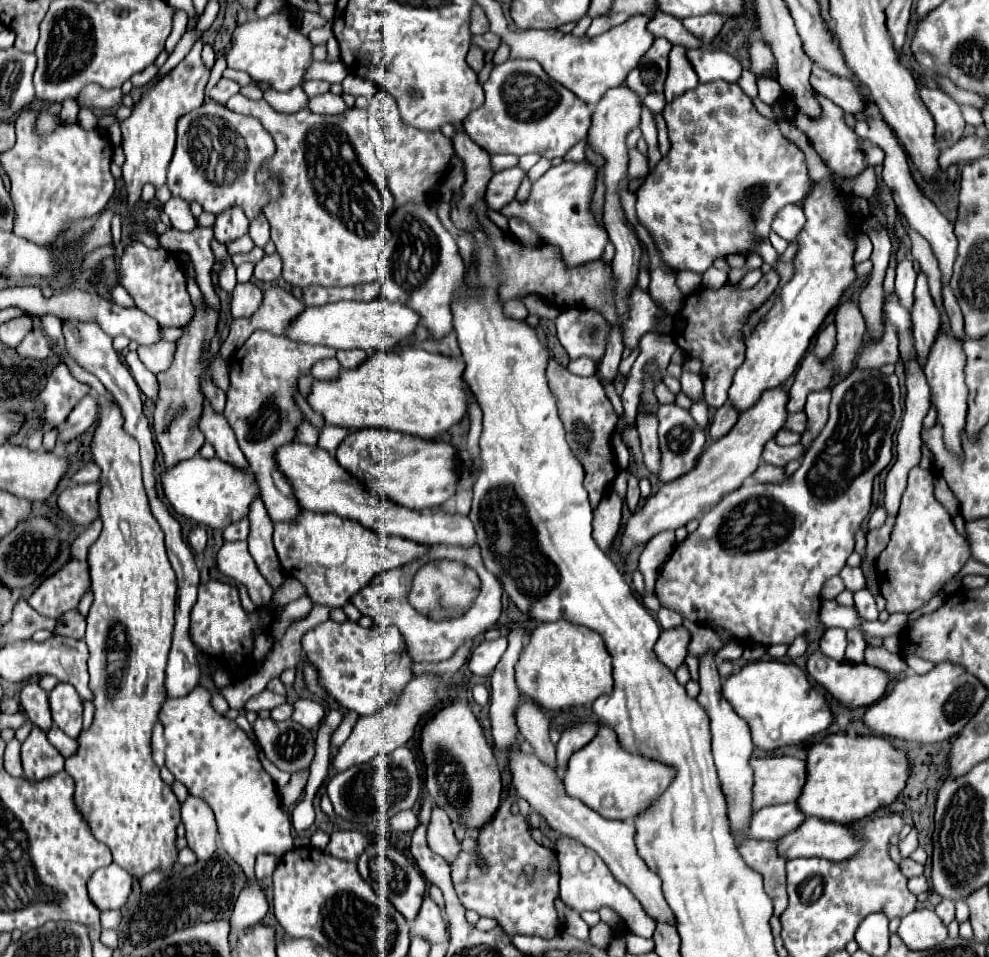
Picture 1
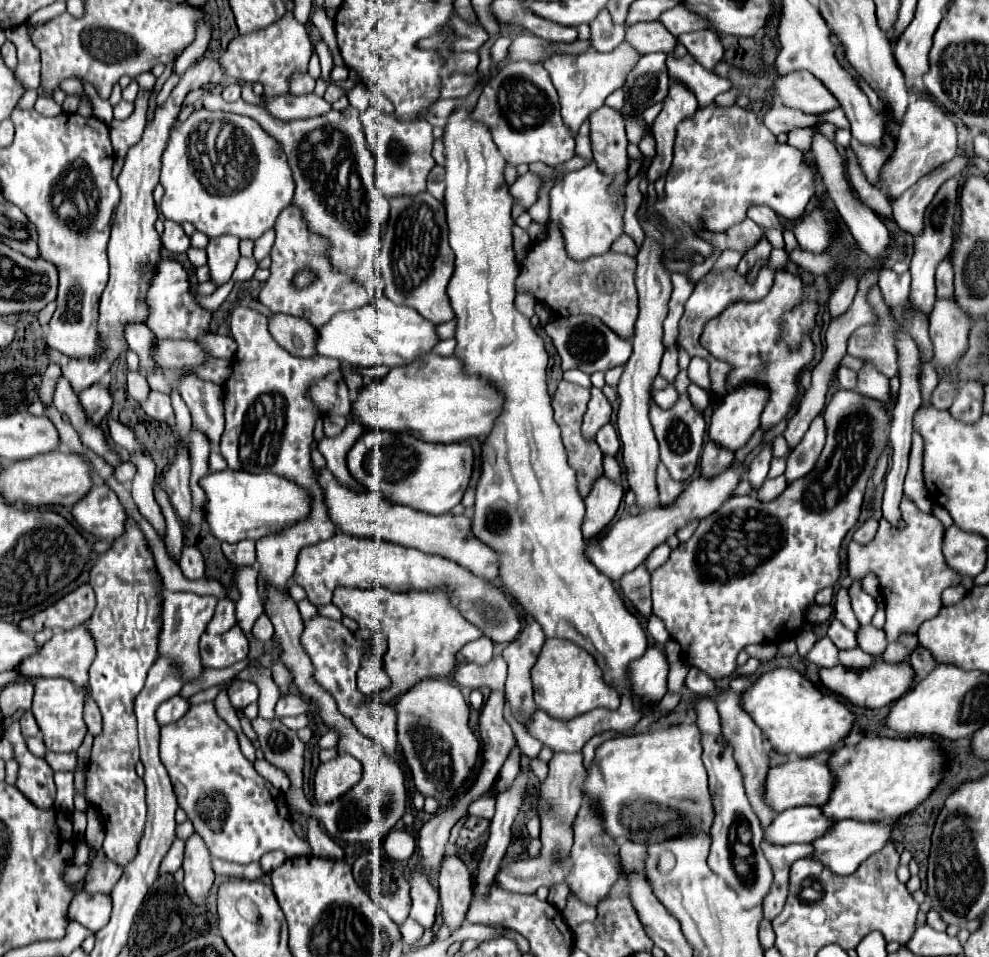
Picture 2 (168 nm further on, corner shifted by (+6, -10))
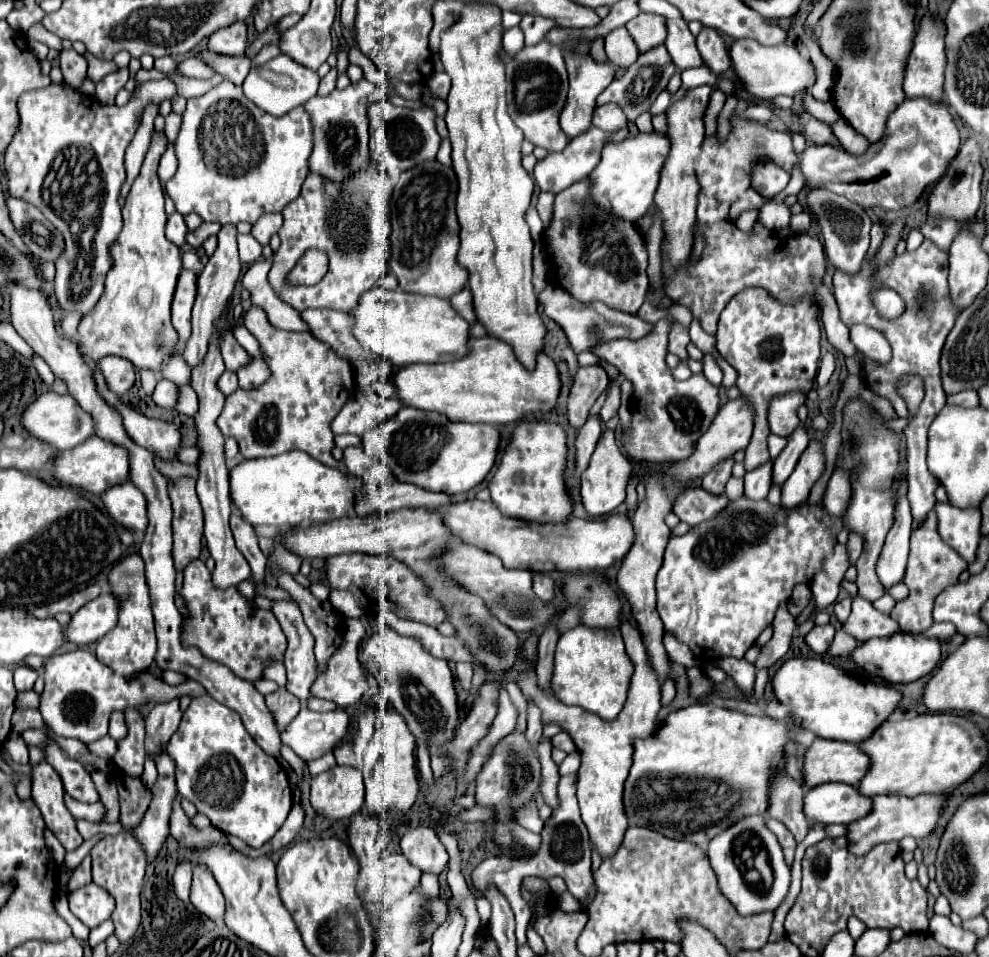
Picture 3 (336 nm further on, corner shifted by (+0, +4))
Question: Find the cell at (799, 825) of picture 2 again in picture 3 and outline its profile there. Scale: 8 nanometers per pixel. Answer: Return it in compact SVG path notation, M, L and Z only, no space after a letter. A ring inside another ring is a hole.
M820 784L816 788L810 788L804 794L804 816L810 824L848 824L856 818L862 818L868 814L868 802L870 798L864 798L858 794L854 786L848 784Z

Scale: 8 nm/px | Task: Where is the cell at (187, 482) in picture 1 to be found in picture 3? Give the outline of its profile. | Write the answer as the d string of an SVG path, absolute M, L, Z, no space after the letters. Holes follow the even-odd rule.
M300 450L284 452L272 458L242 460L230 468L232 504L246 522L255 526L258 535L270 538L276 534L276 528L302 526L300 522L322 524L346 516L346 508L352 504L352 498L360 486L360 480L328 468Z

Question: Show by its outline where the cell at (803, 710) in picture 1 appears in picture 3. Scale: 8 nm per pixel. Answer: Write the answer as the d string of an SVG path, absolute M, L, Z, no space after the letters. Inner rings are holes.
M790 658L772 678L772 690L780 704L790 706L792 718L818 738L862 742L896 708L900 692L882 682L860 682L820 658Z

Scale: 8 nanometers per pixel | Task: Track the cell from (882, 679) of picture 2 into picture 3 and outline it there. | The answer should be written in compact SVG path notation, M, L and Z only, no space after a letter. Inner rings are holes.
M898 632L892 638L872 638L864 642L856 650L852 650L848 658L874 678L880 678L888 684L908 684L930 674L936 668L936 664L940 662L940 640Z

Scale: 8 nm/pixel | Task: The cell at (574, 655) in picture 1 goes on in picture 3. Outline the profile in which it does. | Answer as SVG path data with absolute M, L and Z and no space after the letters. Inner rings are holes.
M576 626L564 632L554 652L552 690L564 704L582 706L604 720L612 720L620 714L632 676L632 662L624 650L624 642L618 630L592 630Z

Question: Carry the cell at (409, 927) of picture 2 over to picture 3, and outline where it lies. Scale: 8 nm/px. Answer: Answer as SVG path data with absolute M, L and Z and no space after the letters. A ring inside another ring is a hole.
M430 874L422 876L418 892L422 898L436 898L438 896L438 878L432 878Z

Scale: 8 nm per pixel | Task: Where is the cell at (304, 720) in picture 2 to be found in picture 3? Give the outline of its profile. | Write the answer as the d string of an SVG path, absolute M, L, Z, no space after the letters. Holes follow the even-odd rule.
M308 698L306 708L308 708L308 710L314 710L314 712L330 712L330 710L334 710L334 708L336 708L336 704L334 704L334 702L330 702L330 700Z

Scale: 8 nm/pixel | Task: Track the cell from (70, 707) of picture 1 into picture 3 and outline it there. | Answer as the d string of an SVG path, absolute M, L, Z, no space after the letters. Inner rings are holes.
M78 648L66 654L50 656L44 664L44 692L40 696L40 712L46 722L46 726L64 738L76 738L80 742L94 742L102 738L108 732L108 718L112 710L124 710L128 706L140 708L142 704L148 704L150 700L164 702L180 696L202 696L206 690L194 682L186 680L180 686L170 686L162 682L156 676L150 676L148 672L138 674L134 678L122 678L118 674L112 674L108 666L100 664L96 656L86 650Z

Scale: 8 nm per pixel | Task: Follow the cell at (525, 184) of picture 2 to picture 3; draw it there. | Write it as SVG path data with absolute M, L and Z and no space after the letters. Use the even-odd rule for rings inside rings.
M592 126L588 132L572 138L572 142L562 150L562 152L550 152L546 158L538 160L534 166L534 180L540 186L540 190L548 190L558 194L560 190L566 190L568 186L572 186L578 180L584 180L596 166L596 162L600 160L600 150L606 142L610 134L604 134L602 130L598 130L596 126Z

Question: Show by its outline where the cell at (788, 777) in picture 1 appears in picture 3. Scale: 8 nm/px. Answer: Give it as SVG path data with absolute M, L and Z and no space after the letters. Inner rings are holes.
M816 738L804 754L802 784L812 788L824 782L844 782L856 786L868 770L868 756L852 742Z

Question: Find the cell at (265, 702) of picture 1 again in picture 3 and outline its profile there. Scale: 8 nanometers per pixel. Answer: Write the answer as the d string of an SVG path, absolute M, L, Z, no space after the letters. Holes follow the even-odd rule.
M348 620L348 644L340 646L324 676L318 676L310 694L316 698L332 700L342 708L354 706L366 690L363 670L358 662L358 642L364 636L364 624L360 620Z

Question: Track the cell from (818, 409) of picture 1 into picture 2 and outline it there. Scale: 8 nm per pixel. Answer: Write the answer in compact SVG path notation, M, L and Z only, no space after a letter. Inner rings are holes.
M816 416L806 432L806 436L802 438L802 442L794 448L794 452L790 452L788 456L788 466L786 466L786 480L788 484L792 484L794 480L800 480L802 476L808 476L816 462L818 456L824 448L824 436L826 436L826 426L824 426L824 418Z

